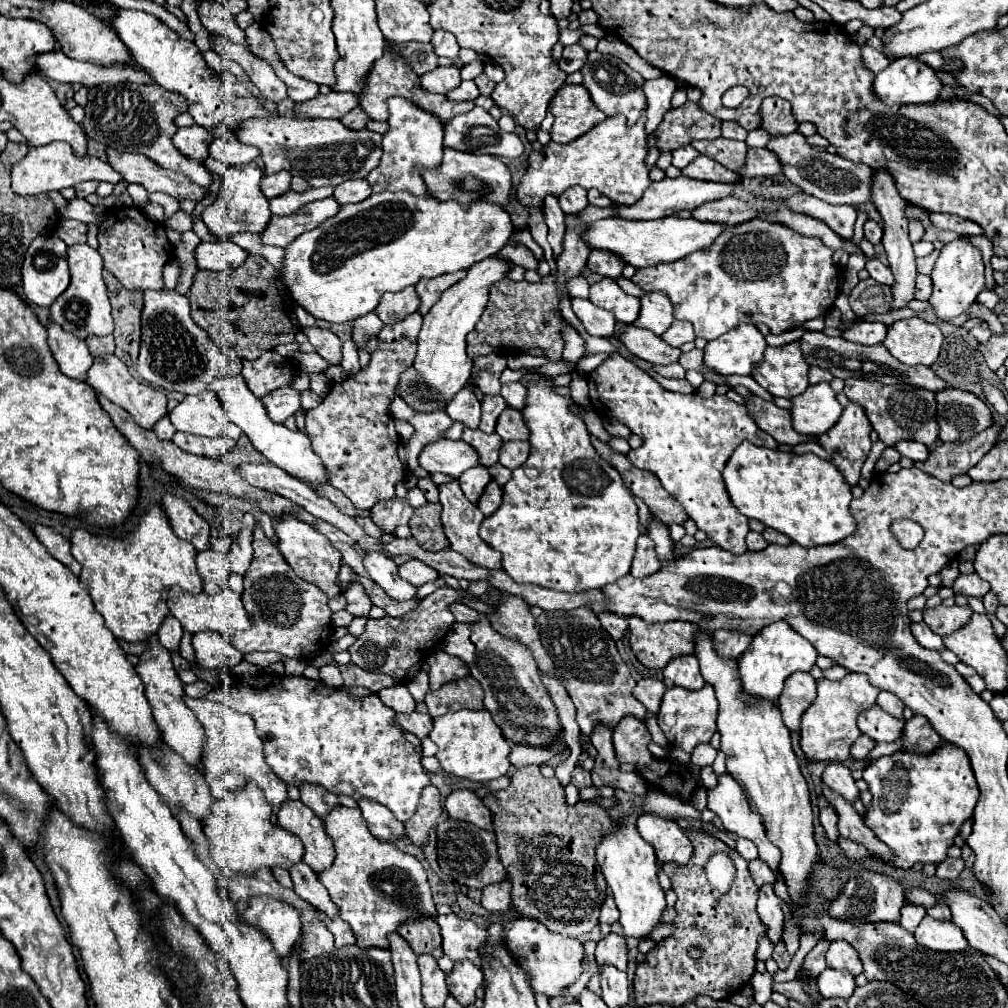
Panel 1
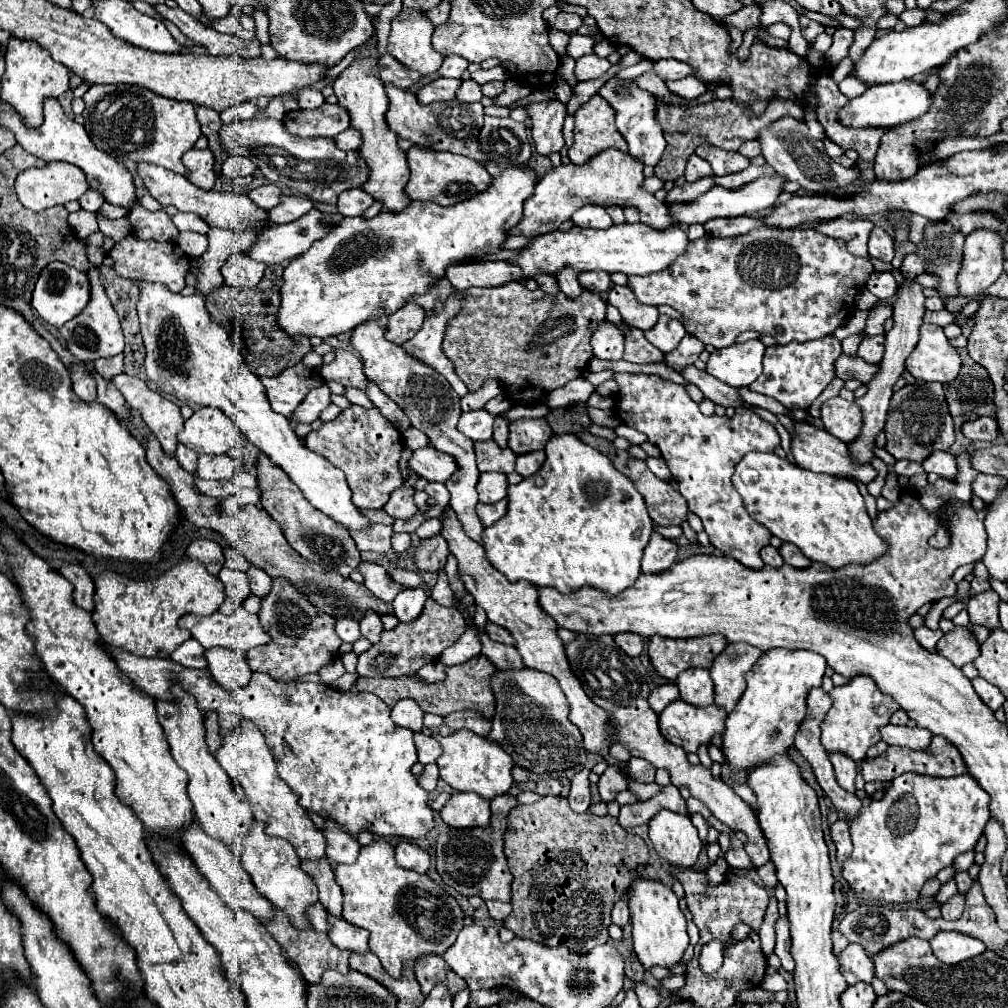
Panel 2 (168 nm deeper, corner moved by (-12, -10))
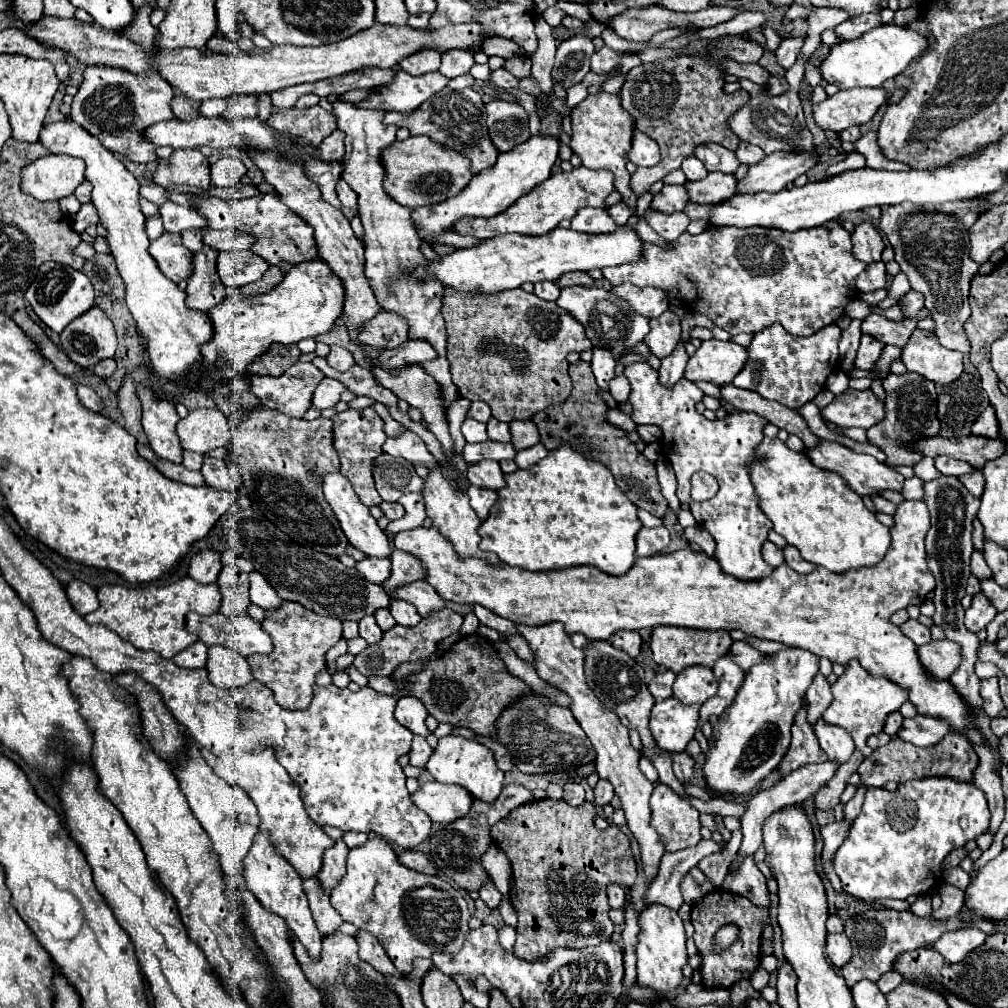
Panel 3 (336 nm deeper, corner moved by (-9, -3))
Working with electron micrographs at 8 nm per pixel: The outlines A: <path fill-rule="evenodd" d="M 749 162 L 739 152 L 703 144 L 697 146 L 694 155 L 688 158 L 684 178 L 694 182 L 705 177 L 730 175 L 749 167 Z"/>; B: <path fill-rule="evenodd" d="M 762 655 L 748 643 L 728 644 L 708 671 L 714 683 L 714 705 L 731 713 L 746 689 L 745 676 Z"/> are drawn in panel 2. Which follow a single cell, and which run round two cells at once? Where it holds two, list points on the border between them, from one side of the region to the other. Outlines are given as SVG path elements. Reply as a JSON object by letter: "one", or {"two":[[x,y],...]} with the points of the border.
{"A":{"two":[[694,154],[696,153],[709,163],[714,175]]},"B":"one"}

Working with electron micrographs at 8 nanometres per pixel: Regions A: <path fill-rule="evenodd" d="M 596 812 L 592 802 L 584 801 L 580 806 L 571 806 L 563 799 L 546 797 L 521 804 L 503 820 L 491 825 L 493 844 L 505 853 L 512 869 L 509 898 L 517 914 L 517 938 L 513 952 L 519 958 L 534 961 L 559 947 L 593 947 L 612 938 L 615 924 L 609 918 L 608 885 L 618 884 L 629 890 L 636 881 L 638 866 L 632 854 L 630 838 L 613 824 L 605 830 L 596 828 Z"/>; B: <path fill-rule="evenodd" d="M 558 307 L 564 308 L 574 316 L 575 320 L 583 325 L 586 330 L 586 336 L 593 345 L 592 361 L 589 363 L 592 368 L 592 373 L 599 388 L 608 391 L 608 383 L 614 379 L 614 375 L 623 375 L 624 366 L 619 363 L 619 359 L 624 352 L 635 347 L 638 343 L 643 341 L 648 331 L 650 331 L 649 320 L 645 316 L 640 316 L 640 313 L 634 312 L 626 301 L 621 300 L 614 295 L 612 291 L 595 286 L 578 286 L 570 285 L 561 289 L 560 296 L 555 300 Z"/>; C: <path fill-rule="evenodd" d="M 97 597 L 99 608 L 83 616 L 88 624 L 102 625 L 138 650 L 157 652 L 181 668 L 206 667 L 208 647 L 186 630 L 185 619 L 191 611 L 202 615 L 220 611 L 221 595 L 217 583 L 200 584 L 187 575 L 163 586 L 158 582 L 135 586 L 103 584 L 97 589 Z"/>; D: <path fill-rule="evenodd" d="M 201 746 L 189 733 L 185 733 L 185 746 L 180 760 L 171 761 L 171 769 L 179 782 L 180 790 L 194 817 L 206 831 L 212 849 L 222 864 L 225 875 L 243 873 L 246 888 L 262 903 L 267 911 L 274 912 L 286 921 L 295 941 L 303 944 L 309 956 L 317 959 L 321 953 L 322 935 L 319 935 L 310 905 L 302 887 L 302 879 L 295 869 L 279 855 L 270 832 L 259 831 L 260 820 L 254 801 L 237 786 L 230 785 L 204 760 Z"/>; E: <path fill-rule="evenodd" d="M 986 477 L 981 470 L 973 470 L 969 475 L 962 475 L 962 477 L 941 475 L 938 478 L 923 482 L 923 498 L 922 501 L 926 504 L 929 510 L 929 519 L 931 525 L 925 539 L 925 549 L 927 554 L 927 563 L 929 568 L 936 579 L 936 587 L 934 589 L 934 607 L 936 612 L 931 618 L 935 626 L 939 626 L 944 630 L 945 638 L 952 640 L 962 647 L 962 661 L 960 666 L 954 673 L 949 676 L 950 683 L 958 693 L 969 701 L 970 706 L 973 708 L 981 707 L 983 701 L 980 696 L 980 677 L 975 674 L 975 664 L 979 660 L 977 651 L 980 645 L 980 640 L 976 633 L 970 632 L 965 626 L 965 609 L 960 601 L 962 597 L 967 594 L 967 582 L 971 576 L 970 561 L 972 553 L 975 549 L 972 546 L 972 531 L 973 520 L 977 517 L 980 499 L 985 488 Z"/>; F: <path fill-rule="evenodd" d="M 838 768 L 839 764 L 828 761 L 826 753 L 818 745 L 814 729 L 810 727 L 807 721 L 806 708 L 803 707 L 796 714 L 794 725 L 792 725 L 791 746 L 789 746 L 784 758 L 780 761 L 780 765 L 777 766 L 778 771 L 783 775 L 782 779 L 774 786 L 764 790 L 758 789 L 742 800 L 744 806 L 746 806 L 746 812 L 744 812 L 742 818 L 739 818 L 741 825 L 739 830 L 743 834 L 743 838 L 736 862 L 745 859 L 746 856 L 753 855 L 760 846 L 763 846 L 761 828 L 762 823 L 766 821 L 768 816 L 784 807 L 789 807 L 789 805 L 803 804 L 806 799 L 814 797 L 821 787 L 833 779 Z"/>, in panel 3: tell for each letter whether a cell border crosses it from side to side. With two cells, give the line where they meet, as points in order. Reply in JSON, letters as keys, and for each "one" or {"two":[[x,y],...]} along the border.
{"A":"one","B":{"two":[[593,347],[604,346],[614,356],[616,360],[615,374]]},"C":{"two":[[198,639],[184,647],[170,658]]},"D":{"two":[[259,831],[253,836],[251,845],[242,858],[243,872]]},"E":{"two":[[959,477],[959,481],[978,498]]},"F":{"two":[[827,761],[805,763],[783,777]]}}

